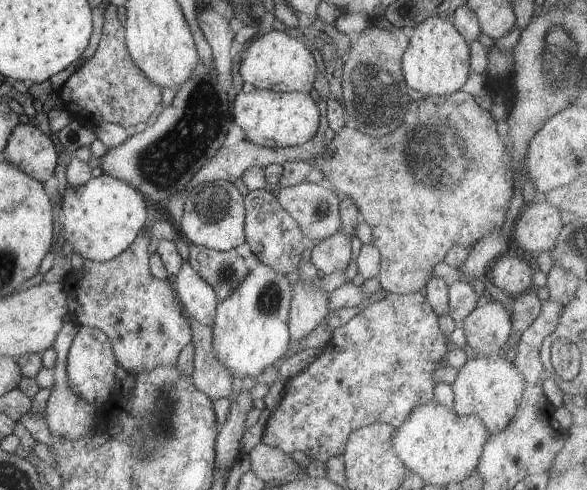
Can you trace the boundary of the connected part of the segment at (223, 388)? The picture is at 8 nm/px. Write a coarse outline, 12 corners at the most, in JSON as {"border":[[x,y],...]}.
{"border":[[189,314],[192,382],[213,402],[232,392],[234,377],[216,358],[212,327]]}

